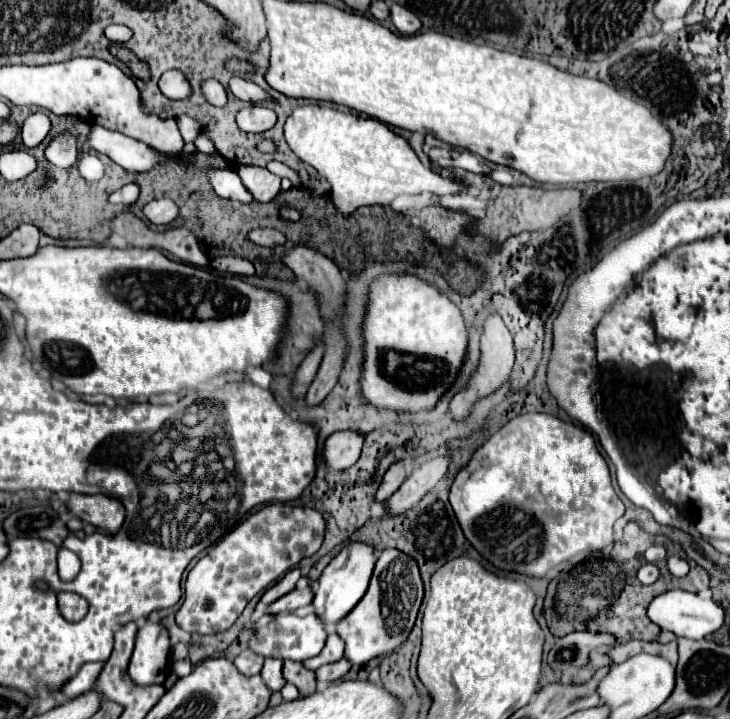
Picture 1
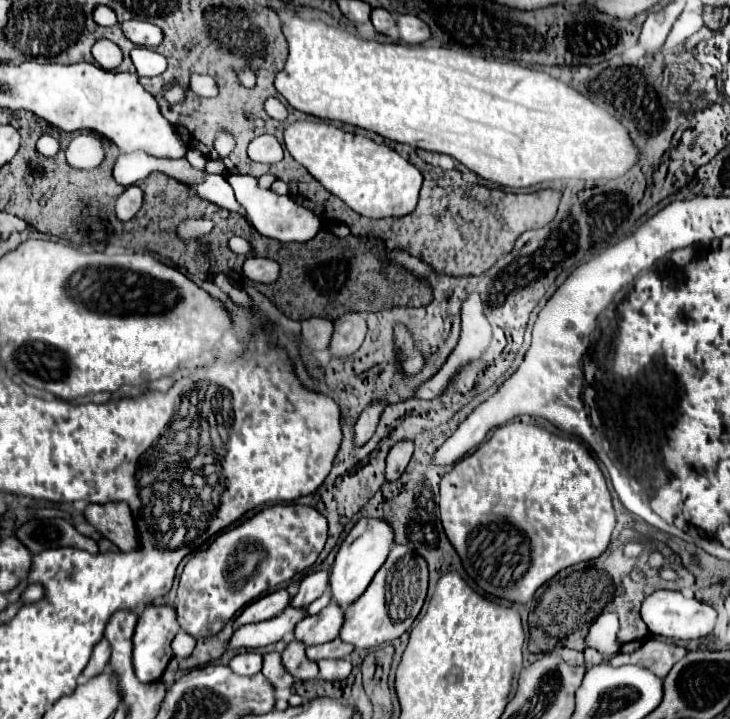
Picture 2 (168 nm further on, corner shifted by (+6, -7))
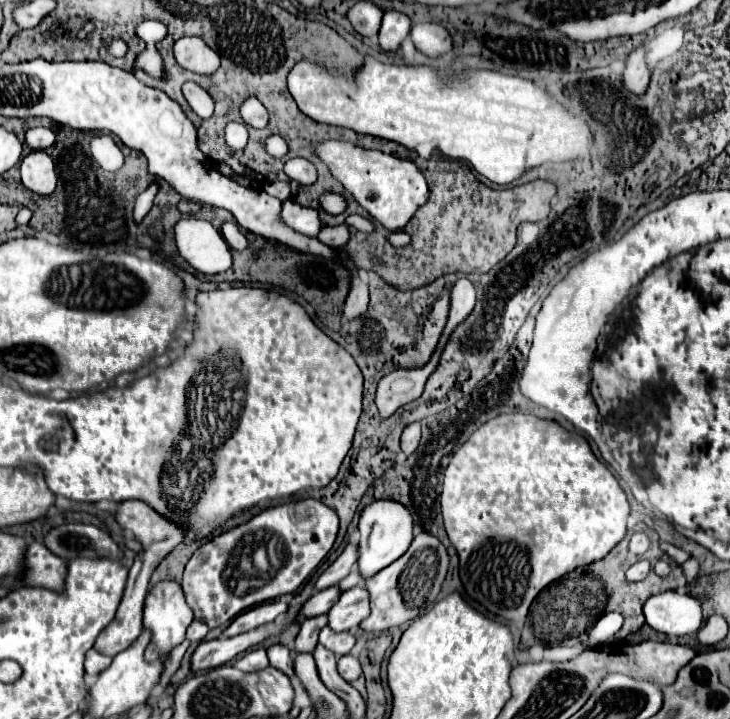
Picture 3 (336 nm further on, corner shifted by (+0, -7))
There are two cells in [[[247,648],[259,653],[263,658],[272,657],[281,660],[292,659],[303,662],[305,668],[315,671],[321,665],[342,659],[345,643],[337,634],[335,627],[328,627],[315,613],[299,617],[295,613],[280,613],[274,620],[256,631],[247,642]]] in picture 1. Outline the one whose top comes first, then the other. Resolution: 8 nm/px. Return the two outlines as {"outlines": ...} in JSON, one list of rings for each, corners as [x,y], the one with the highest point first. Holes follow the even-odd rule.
{"outlines":[[[[280,613],[274,620],[256,631],[247,642],[247,648],[259,653],[263,658],[272,657],[281,660],[292,659],[303,662],[319,655],[328,639],[329,627],[315,613],[299,617],[295,613]]],[[[329,627],[328,639],[325,642],[325,647],[321,650],[319,655],[315,655],[313,658],[305,659],[303,661],[305,668],[315,671],[321,665],[326,663],[333,663],[342,659],[345,652],[345,643],[343,639],[337,634],[335,627]]]]}

